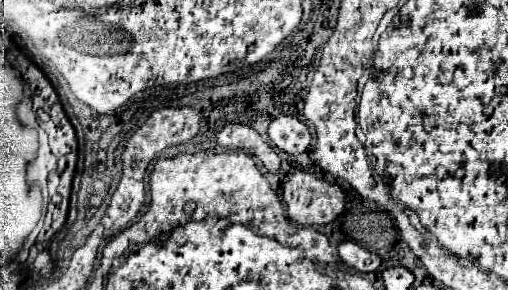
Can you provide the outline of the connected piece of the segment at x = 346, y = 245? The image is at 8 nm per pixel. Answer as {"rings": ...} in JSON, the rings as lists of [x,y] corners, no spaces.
{"rings":[[[344,241],[344,243],[340,243],[340,245],[338,245],[338,255],[340,255],[340,259],[342,259],[348,267],[352,267],[352,269],[356,269],[356,271],[362,271],[362,273],[376,271],[376,269],[380,267],[380,263],[382,263],[382,259],[380,259],[376,253],[364,249],[362,245],[358,245],[358,243],[354,243],[354,241]]]}

